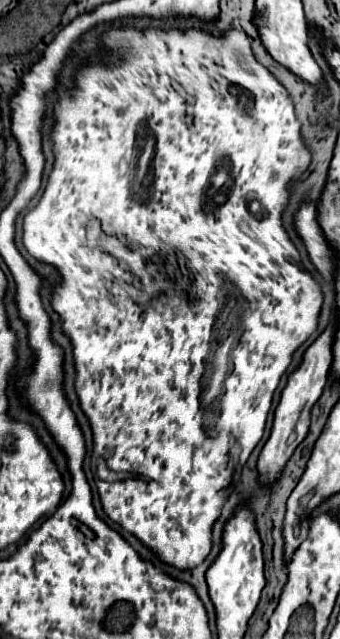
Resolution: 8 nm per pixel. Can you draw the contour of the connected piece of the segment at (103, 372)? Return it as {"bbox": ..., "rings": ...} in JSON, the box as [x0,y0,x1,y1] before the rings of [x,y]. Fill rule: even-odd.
{"bbox":[24,28,322,570],"rings":[[[112,28],[108,34],[104,34],[104,42],[112,50],[110,62],[104,66],[96,60],[90,60],[86,66],[82,66],[76,72],[76,88],[60,92],[60,102],[56,106],[56,126],[52,132],[56,162],[54,162],[54,170],[44,186],[44,194],[42,194],[40,202],[24,214],[24,246],[30,256],[56,266],[58,272],[62,274],[62,282],[54,290],[52,306],[60,314],[60,318],[64,322],[64,332],[70,336],[70,340],[74,344],[76,392],[80,398],[80,406],[82,406],[84,414],[88,416],[92,432],[94,432],[94,452],[102,454],[106,464],[112,470],[136,474],[130,480],[98,484],[100,500],[102,500],[106,514],[114,522],[118,522],[124,530],[132,532],[142,544],[152,548],[162,562],[176,566],[180,570],[190,570],[190,568],[198,566],[210,552],[210,528],[222,510],[222,502],[224,502],[222,490],[230,488],[240,478],[242,466],[246,464],[254,446],[260,442],[260,438],[264,434],[266,416],[268,416],[268,410],[272,404],[272,394],[280,382],[280,376],[284,374],[284,370],[290,364],[292,352],[316,330],[316,324],[318,324],[318,312],[322,306],[320,286],[310,274],[304,272],[304,268],[300,264],[300,254],[294,248],[294,244],[290,242],[290,238],[282,226],[282,210],[288,202],[288,184],[292,178],[298,178],[302,170],[306,170],[306,166],[310,164],[310,154],[300,138],[300,124],[296,122],[294,106],[292,106],[292,100],[290,100],[286,88],[260,62],[256,62],[256,58],[252,56],[252,50],[250,50],[250,42],[244,32],[232,30],[232,32],[226,32],[222,38],[214,38],[202,30],[180,32],[180,30],[150,28],[146,32],[136,32],[136,30],[128,30],[128,28],[124,28],[124,30]],[[172,80],[178,80],[178,84],[184,88],[184,92],[190,96],[190,100],[186,100],[172,86]],[[146,142],[150,142],[150,146],[154,150],[152,162],[156,162],[156,164],[152,164],[152,172],[154,172],[152,178],[156,178],[154,206],[148,206],[148,204],[142,204],[140,200],[136,200],[134,188],[132,188],[134,178],[136,178],[136,168],[138,168],[136,162],[140,160],[140,154],[142,154]],[[254,200],[260,202],[260,206],[256,208],[256,214],[252,214],[252,208],[250,208]],[[88,216],[92,216],[100,222],[104,234],[118,236],[124,241],[124,245],[129,251],[133,251],[132,246],[135,246],[145,260],[151,260],[146,266],[146,272],[152,278],[164,278],[164,276],[174,276],[174,274],[182,275],[180,278],[176,275],[172,279],[167,277],[165,281],[158,279],[158,283],[155,282],[156,286],[145,287],[145,290],[151,293],[146,293],[145,297],[136,297],[138,301],[144,298],[142,301],[146,302],[146,308],[140,306],[138,302],[134,302],[130,298],[130,294],[124,288],[124,286],[140,286],[140,278],[134,274],[134,270],[126,262],[112,256],[102,246],[88,248],[86,228],[84,228],[84,222],[88,222]],[[218,318],[220,318],[220,326],[224,326],[224,322],[240,322],[238,324],[240,328],[238,328],[238,342],[230,350],[232,372],[228,374],[228,380],[224,380],[222,390],[216,396],[216,400],[212,404],[206,404],[206,402],[202,402],[204,400],[202,398],[202,394],[204,394],[202,378],[206,372],[208,354],[212,352],[210,350],[210,342],[212,342],[210,328],[216,324]]]}

